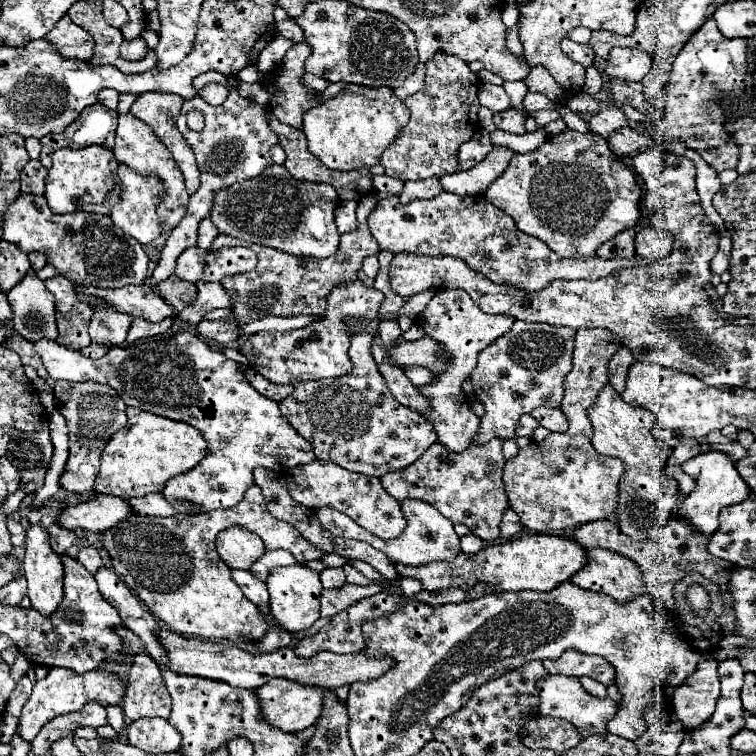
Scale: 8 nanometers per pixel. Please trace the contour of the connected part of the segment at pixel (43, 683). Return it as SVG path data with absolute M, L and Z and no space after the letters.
M50 668L48 676L34 684L34 692L22 708L22 718L18 718L20 722L18 722L16 734L22 740L32 742L32 738L40 732L40 728L60 714L76 712L90 700L96 700L102 706L110 706L110 704L120 704L122 698L124 698L124 684L120 682L118 676L114 676L106 670L92 670L86 674L74 674L72 670L66 670L66 668Z

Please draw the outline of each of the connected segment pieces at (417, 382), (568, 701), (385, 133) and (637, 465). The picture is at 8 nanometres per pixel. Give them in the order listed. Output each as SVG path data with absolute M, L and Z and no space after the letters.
M406 366L406 368L404 368L404 374L408 376L408 380L410 380L414 386L424 386L424 384L428 384L430 380L434 380L432 374L430 374L430 370L426 370L426 368L422 368L422 366Z
M546 674L546 678L538 680L538 696L540 696L540 706L538 706L540 716L552 716L552 718L562 718L566 722L572 722L574 728L582 734L582 738L608 732L606 724L618 712L618 706L610 698L602 700L586 694L586 690L582 690L580 680L574 676Z
M348 84L334 98L304 114L308 152L332 170L356 170L380 164L382 152L398 138L408 122L408 110L392 88L366 88Z
M604 386L596 398L594 408L588 410L588 418L594 428L592 446L598 454L620 458L624 464L624 474L618 484L618 506L616 506L616 524L622 528L622 534L634 540L656 538L658 530L666 526L680 502L678 488L668 488L668 478L664 474L668 456L672 448L664 446L652 436L654 416L644 408L634 408L626 404L620 394L610 386Z

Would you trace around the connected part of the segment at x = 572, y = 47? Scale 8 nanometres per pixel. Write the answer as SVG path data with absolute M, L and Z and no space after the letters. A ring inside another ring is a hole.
M570 38L562 40L562 52L582 66L592 66L592 62L596 58L594 50L588 44L578 44L578 42L572 42Z

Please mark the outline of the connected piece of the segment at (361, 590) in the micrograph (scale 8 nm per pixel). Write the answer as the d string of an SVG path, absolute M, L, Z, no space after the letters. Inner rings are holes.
M344 584L342 588L336 590L324 590L320 596L320 604L322 604L322 616L336 616L338 612L346 610L348 606L370 598L378 592L382 592L386 586L384 584L370 584L370 586L352 586L352 584Z

